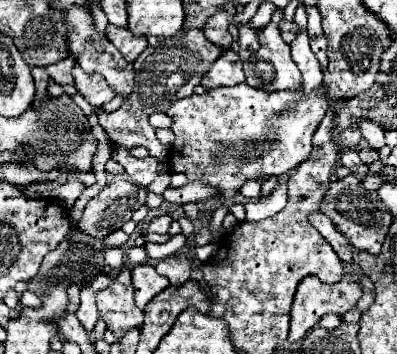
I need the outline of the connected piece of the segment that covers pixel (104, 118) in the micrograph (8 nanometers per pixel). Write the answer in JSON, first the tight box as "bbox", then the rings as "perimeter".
{"bbox":[98,29,222,159],"perimeter":[[[190,29],[184,35],[170,37],[168,41],[160,43],[158,47],[146,47],[140,57],[134,61],[134,71],[136,71],[136,87],[132,95],[124,101],[124,105],[118,111],[106,113],[102,111],[98,115],[98,123],[102,121],[102,127],[108,131],[108,137],[112,143],[118,143],[126,149],[134,145],[142,145],[150,151],[152,157],[164,159],[168,151],[162,147],[162,143],[156,139],[156,129],[148,123],[148,117],[156,111],[168,111],[172,103],[178,99],[190,97],[194,87],[202,79],[202,71],[208,69],[212,61],[218,59],[222,53],[220,47],[208,43],[204,33],[200,29]]]}

